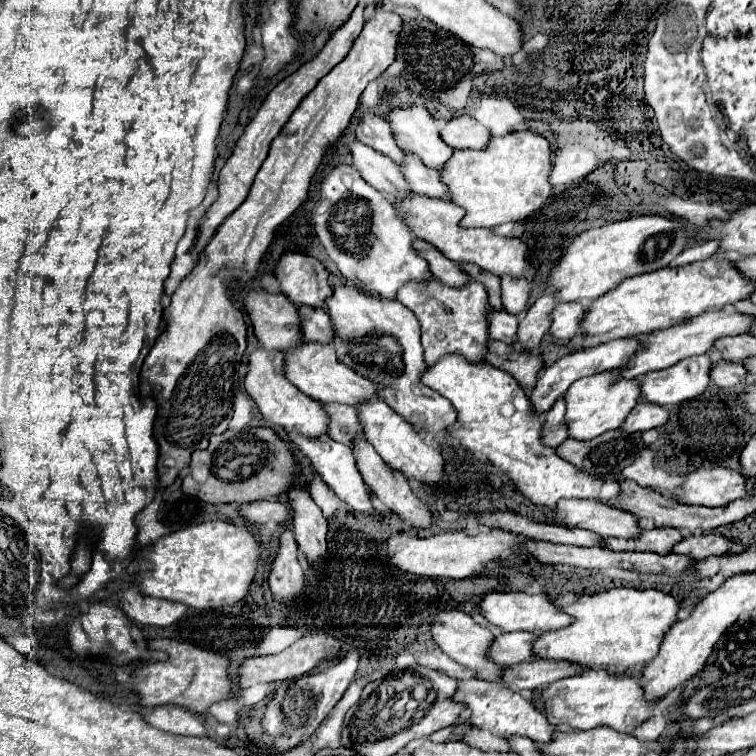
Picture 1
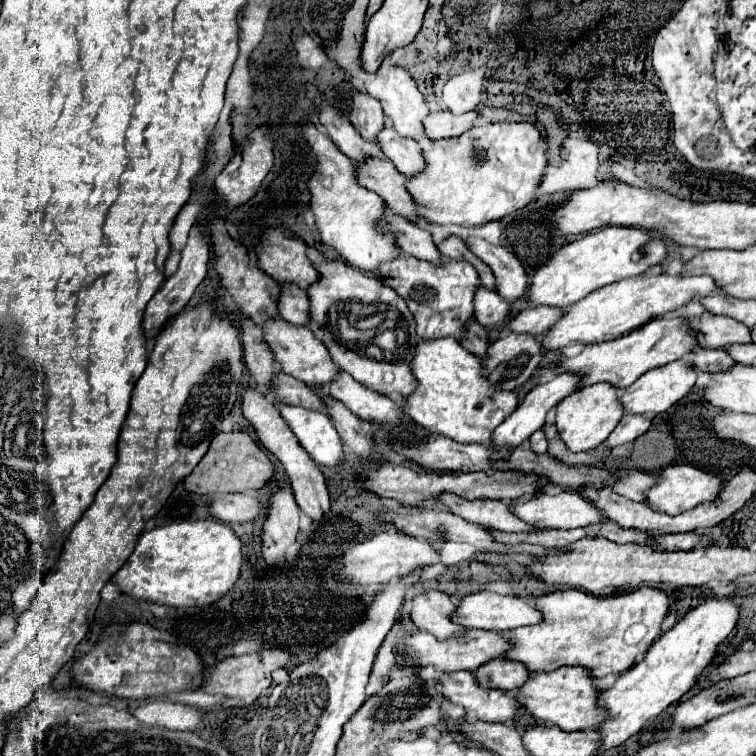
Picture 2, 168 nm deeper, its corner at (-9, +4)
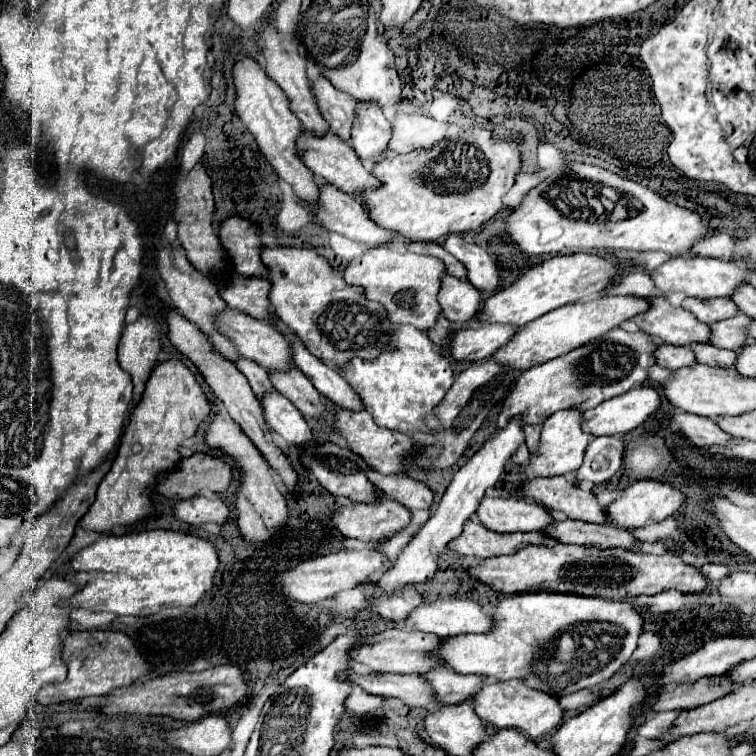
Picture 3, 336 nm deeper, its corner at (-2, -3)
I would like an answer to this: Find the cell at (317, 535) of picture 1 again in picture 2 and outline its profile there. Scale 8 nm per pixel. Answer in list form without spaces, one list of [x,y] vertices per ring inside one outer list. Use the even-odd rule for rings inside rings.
[[[245,387],[241,409],[243,409],[243,417],[255,427],[255,431],[259,435],[259,441],[283,463],[283,467],[285,467],[285,471],[291,479],[291,489],[293,489],[293,495],[297,499],[297,505],[311,519],[319,521],[329,511],[329,493],[327,493],[327,487],[325,487],[325,479],[323,479],[321,471],[317,469],[315,461],[309,459],[307,451],[297,443],[297,437],[293,435],[289,425],[279,415],[279,409],[273,405],[271,399],[267,399],[255,387]]]

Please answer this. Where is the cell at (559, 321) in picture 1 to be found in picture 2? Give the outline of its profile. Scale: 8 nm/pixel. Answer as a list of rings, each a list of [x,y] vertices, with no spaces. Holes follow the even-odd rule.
[[[605,227],[601,231],[583,235],[581,239],[561,247],[545,265],[537,269],[537,273],[531,279],[531,285],[527,289],[527,301],[549,307],[523,309],[513,319],[509,319],[495,337],[491,335],[491,339],[499,339],[505,333],[529,333],[537,337],[545,329],[549,329],[561,317],[563,309],[571,303],[583,299],[599,287],[645,273],[649,267],[659,265],[665,259],[665,255],[667,245],[661,237],[633,227]]]

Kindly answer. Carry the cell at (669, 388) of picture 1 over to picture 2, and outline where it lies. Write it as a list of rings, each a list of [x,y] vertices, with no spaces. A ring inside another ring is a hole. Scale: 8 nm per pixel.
[[[679,359],[677,363],[669,363],[665,367],[659,367],[657,371],[647,371],[637,383],[633,383],[633,387],[627,387],[619,393],[619,403],[629,415],[657,415],[667,411],[681,397],[685,397],[693,389],[695,379],[697,373],[693,371],[693,367],[687,361]]]

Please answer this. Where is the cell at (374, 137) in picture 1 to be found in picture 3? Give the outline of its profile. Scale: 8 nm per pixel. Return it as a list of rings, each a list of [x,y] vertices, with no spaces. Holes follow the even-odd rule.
[[[318,78],[312,82],[312,90],[316,94],[318,108],[322,116],[330,122],[334,134],[344,142],[350,140],[350,130],[358,118],[358,102],[350,98],[350,94],[336,90],[326,78]]]

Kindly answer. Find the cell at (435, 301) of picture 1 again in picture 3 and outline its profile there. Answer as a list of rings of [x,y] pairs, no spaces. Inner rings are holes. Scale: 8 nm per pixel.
[[[374,248],[368,250],[364,256],[354,258],[348,268],[342,272],[344,280],[352,286],[360,286],[366,292],[366,298],[380,302],[388,318],[396,326],[414,326],[422,332],[428,332],[436,326],[438,316],[442,314],[442,308],[438,306],[438,290],[442,284],[442,278],[446,276],[446,266],[438,262],[434,256],[420,256],[404,250],[394,248]]]

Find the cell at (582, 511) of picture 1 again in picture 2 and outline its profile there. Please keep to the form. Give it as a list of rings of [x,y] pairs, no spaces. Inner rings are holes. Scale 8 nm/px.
[[[573,491],[537,495],[525,503],[511,503],[509,509],[521,521],[543,529],[577,529],[603,521],[601,511]]]

